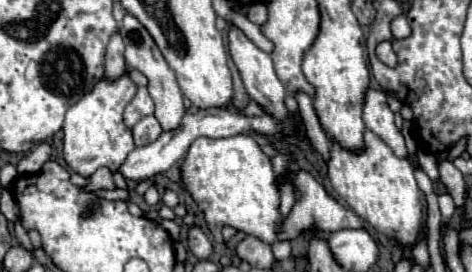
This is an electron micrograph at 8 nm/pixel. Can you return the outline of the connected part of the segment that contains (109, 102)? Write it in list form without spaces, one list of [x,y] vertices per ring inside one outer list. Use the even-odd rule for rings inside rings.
[[[124,74],[116,82],[100,80],[100,84],[96,84],[96,88],[88,96],[84,96],[80,102],[68,108],[62,128],[64,160],[74,172],[78,172],[84,178],[90,178],[102,166],[116,172],[120,164],[126,160],[128,152],[134,150],[132,130],[122,122],[122,112],[134,94],[136,94],[136,84]]]

